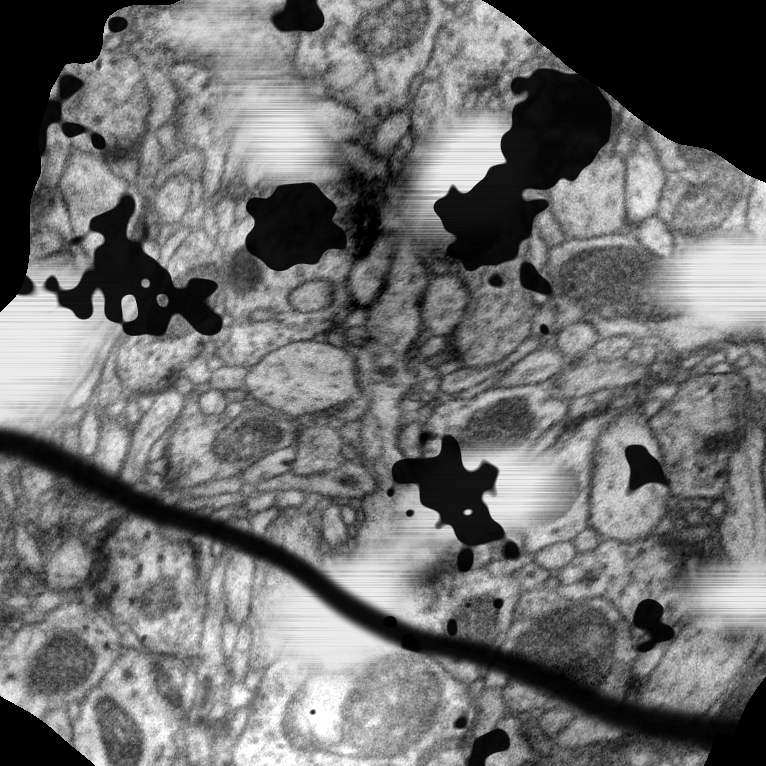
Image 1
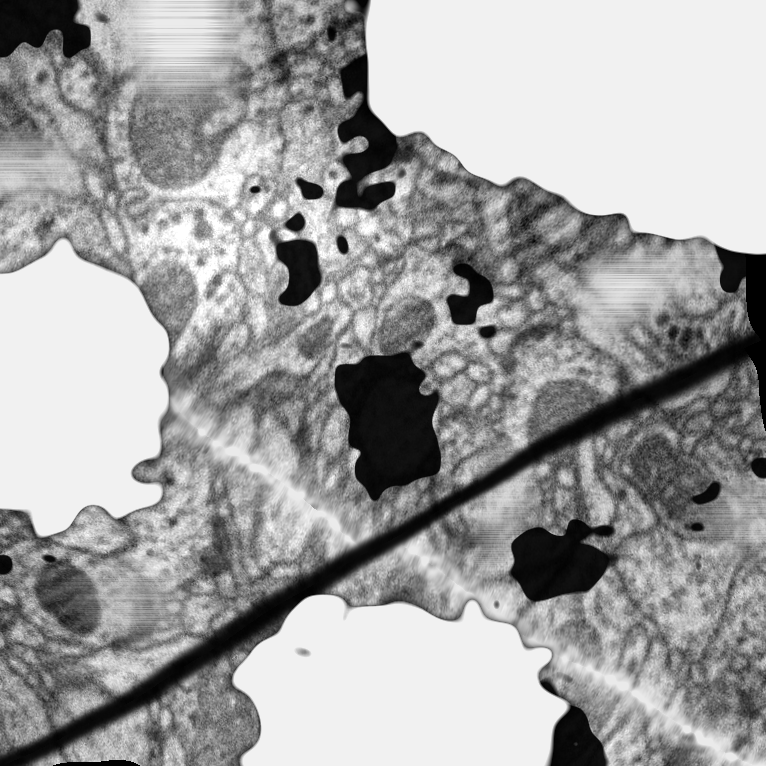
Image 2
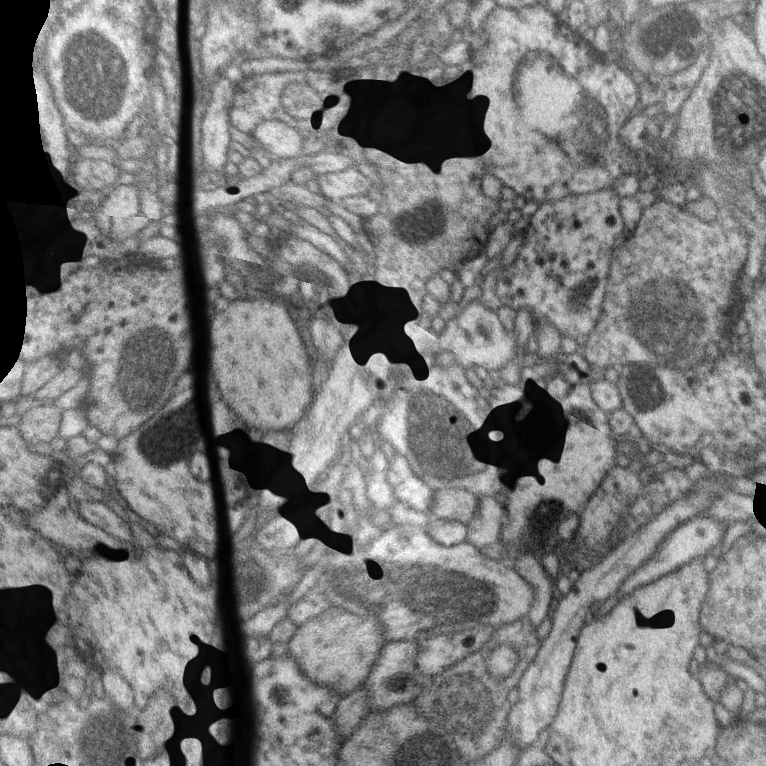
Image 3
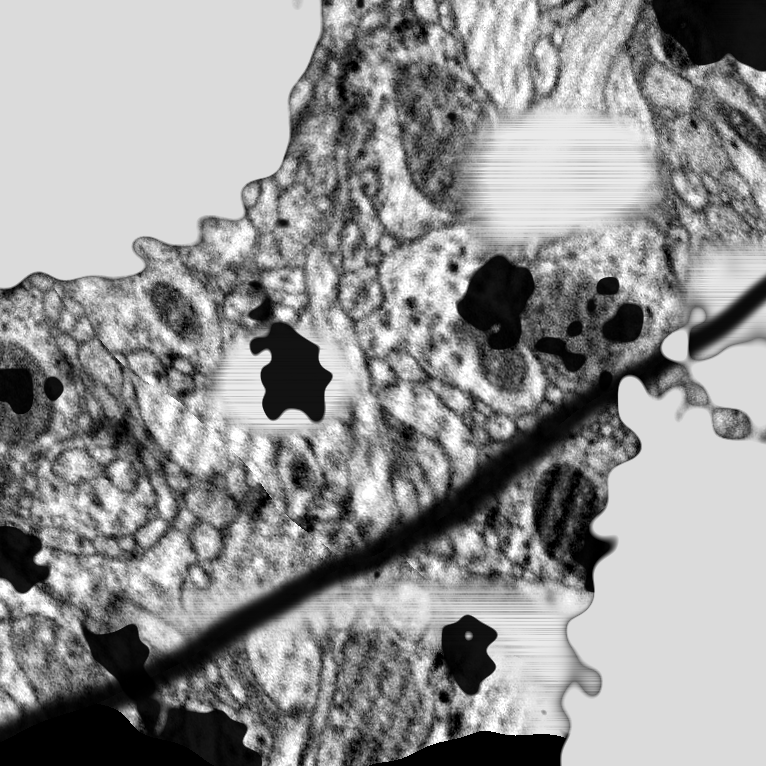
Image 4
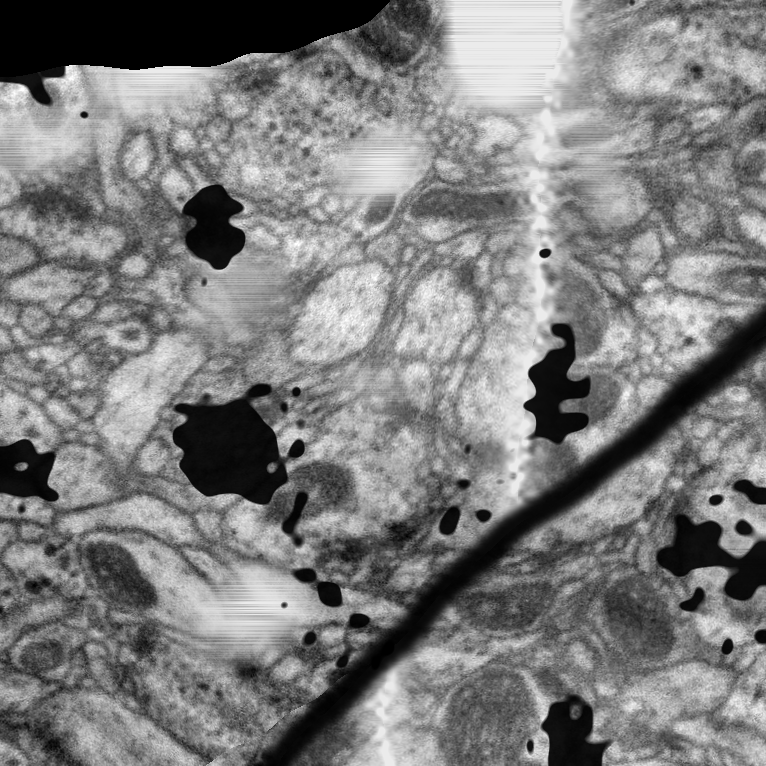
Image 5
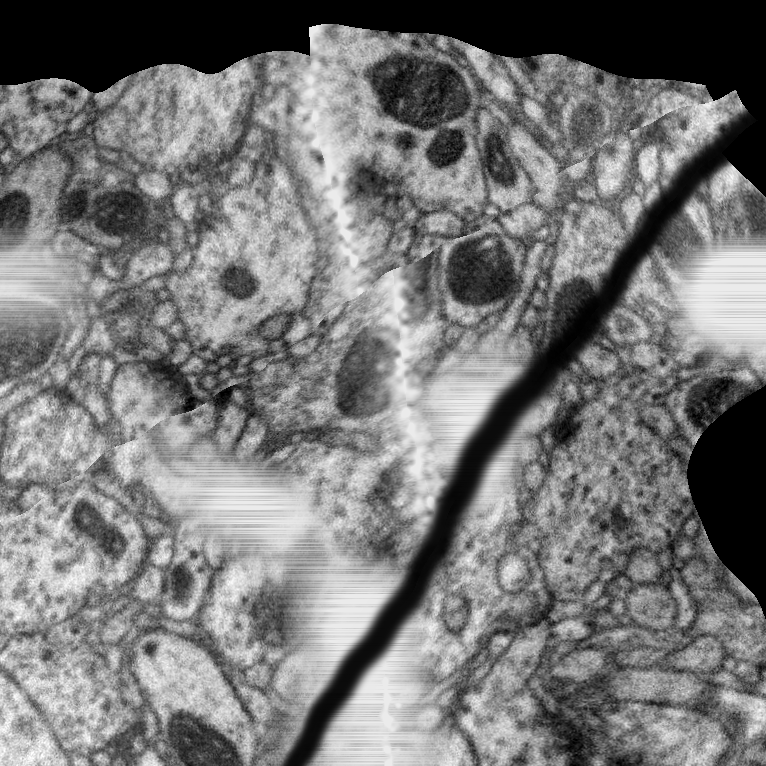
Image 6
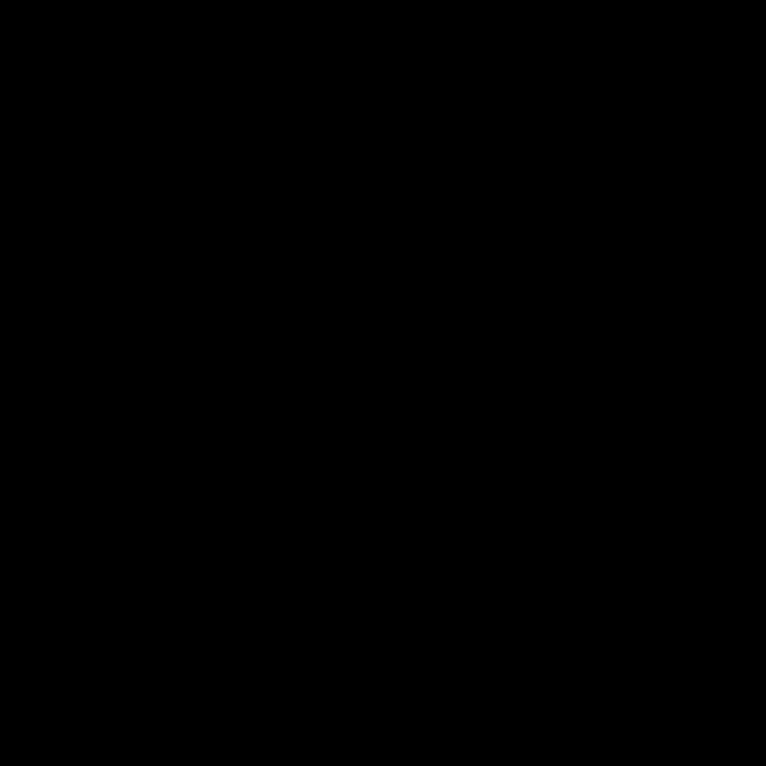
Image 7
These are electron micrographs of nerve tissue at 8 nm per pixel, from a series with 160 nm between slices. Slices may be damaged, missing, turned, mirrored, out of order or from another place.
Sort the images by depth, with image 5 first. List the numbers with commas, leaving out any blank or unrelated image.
5, 6, 3, 1, 2, 4

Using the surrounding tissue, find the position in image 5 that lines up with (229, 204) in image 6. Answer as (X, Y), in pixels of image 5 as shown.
(643, 503)

